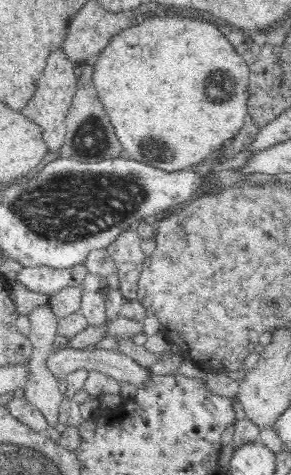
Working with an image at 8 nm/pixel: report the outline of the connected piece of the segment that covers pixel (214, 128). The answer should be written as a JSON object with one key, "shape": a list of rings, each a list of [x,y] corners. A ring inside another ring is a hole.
{"shape":[[[155,16],[135,28],[123,29],[105,46],[105,50],[93,59],[93,84],[129,159],[145,164],[151,162],[151,158],[141,156],[141,146],[147,138],[159,138],[165,144],[173,146],[187,136],[195,138],[205,132],[209,134],[209,152],[222,148],[227,141],[227,132],[221,132],[219,122],[223,122],[221,118],[223,114],[227,114],[229,104],[209,102],[203,82],[207,82],[207,74],[217,70],[219,64],[227,62],[225,56],[235,56],[235,47],[225,40],[225,36],[213,24],[175,16]]]}

